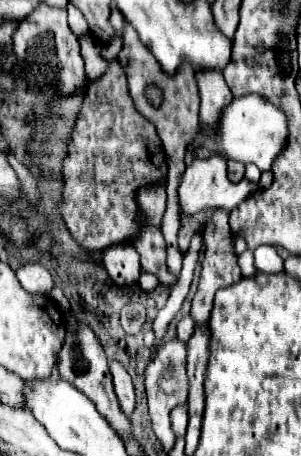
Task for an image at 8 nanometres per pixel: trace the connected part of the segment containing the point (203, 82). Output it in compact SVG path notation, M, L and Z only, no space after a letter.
M198 70L196 72L198 88L200 88L200 124L202 128L216 128L216 116L220 116L220 108L232 100L232 92L220 70Z

